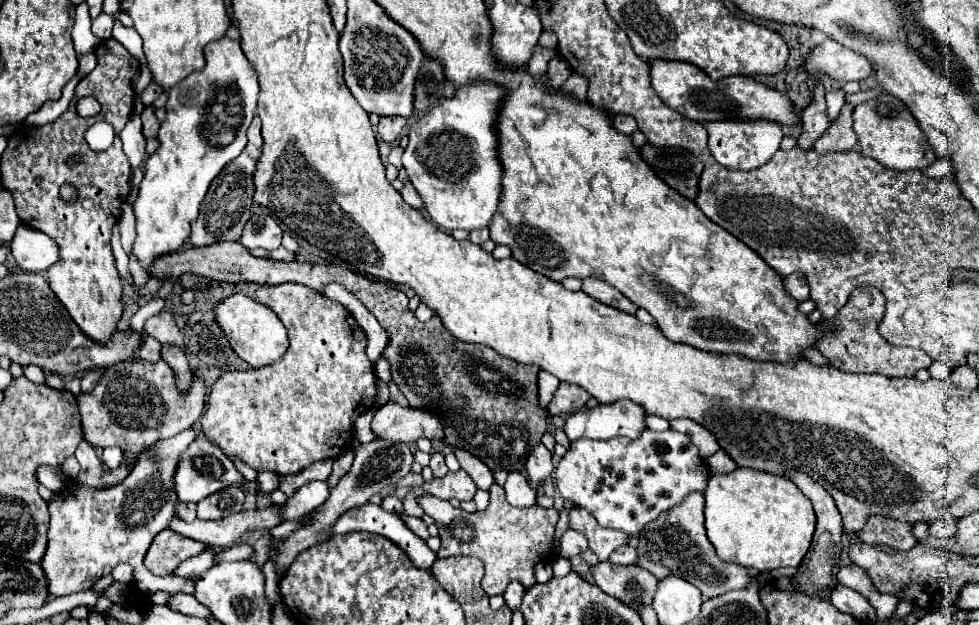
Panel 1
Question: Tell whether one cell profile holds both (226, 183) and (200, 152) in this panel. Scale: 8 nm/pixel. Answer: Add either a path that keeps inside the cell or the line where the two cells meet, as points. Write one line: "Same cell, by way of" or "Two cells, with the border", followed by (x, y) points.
Two cells, with the border (204, 200), (212, 181), (215, 181), (215, 178), (223, 172), (224, 167), (230, 161), (235, 161), (236, 157), (239, 156)

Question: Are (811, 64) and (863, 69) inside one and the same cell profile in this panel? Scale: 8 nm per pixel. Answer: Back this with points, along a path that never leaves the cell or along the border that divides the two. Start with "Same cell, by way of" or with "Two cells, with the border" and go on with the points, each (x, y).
Same cell, by way of (842, 58)

